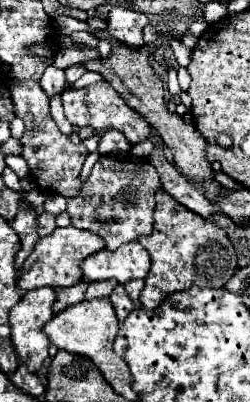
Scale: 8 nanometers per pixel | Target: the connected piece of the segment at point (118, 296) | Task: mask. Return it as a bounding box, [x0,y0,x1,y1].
[109,284,133,322]

